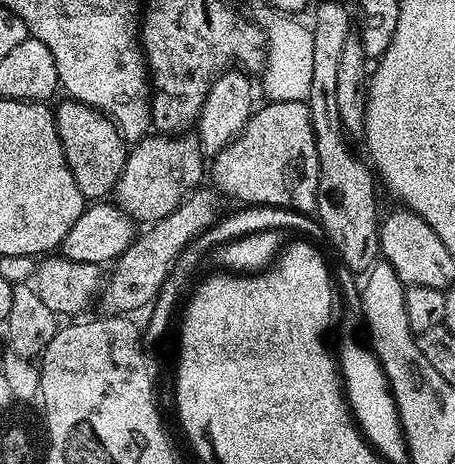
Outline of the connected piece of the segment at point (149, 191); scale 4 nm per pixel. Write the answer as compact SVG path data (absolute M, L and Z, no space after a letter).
M151 133L129 147L126 163L112 191L113 201L139 223L156 223L176 209L182 199L201 183L198 181L204 178L202 161L204 155L197 137Z

